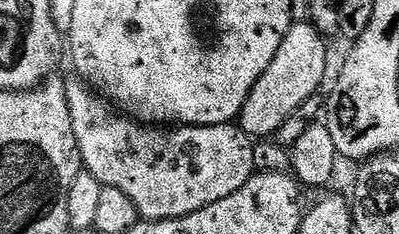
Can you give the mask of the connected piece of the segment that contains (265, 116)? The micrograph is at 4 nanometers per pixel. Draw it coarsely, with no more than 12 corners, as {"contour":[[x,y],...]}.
{"contour":[[291,24],[240,128],[273,138],[321,87],[327,38]]}

